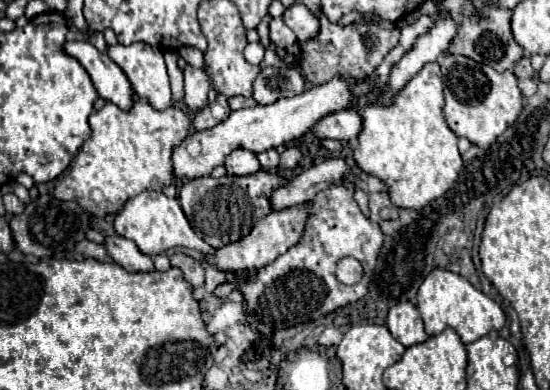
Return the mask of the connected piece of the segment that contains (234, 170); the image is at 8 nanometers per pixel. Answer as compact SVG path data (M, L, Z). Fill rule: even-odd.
M242 148L230 152L226 156L224 166L226 166L226 172L230 176L250 176L250 174L254 174L254 172L260 170L260 162L258 162L256 154L246 152Z

